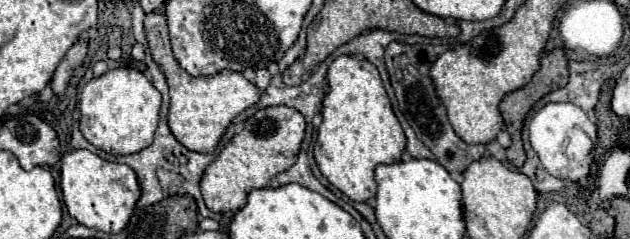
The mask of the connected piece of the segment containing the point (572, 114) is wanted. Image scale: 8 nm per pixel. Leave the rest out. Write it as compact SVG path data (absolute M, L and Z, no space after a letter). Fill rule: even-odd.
M548 103L530 121L530 143L538 153L544 169L558 179L580 181L588 177L596 140L596 125L586 117L580 107L572 103Z

